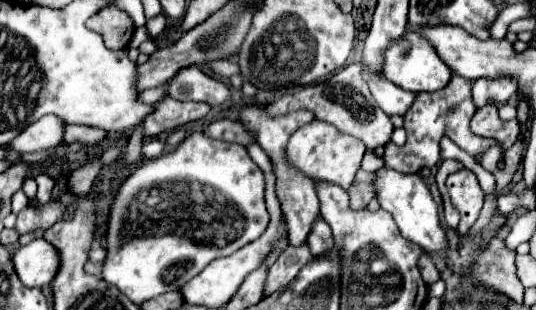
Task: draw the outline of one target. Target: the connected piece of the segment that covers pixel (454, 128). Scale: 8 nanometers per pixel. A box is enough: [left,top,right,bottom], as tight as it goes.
[384,74,500,174]

